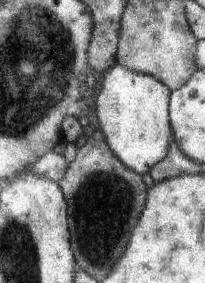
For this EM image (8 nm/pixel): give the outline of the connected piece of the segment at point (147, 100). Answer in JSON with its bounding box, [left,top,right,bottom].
[86,62,175,175]

